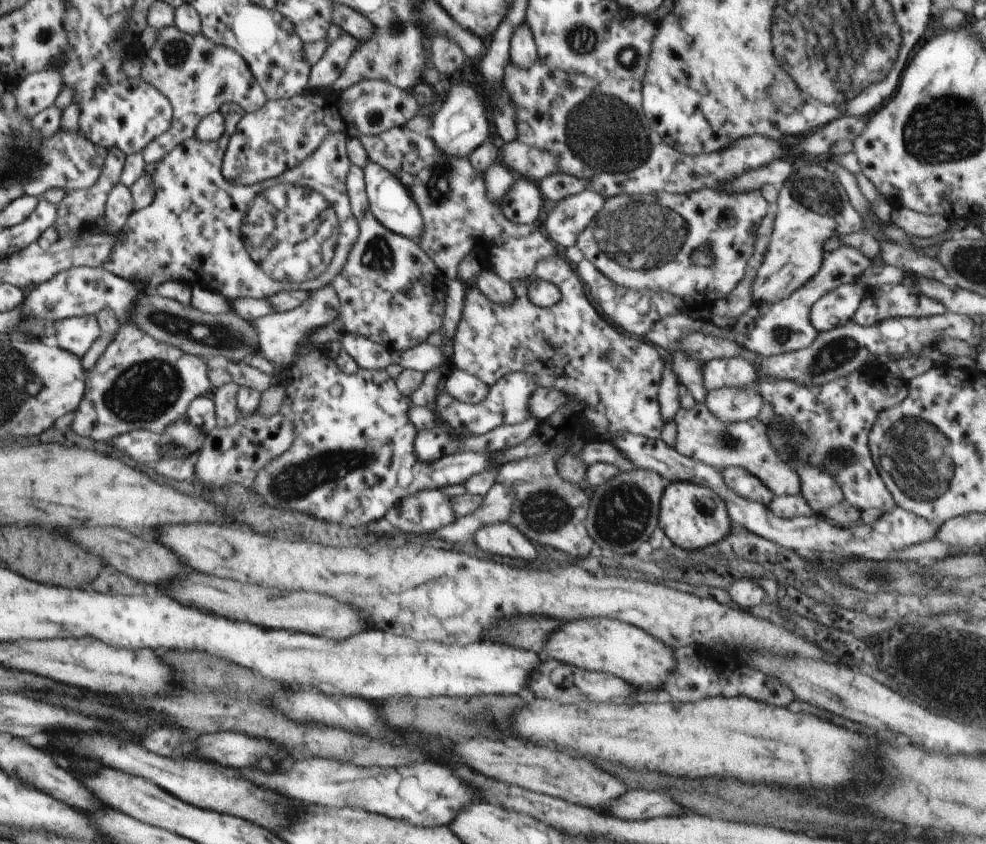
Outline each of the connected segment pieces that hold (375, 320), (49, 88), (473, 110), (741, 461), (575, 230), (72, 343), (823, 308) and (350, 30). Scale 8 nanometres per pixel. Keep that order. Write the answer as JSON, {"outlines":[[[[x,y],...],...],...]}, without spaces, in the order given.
{"outlines":[[[[350,165],[346,188],[352,214],[359,224],[359,237],[331,284],[340,303],[337,319],[344,325],[345,332],[372,339],[390,352],[418,346],[443,326],[444,273],[416,241],[392,232],[378,222],[370,210],[364,173],[358,165]]],[[[55,59],[50,67],[29,74],[17,84],[12,93],[16,99],[17,110],[24,119],[30,121],[39,112],[55,104],[57,96],[63,89],[60,65],[61,61]]],[[[466,84],[454,86],[448,92],[446,102],[440,106],[440,110],[436,110],[432,127],[428,131],[429,137],[438,147],[438,150],[455,157],[468,157],[481,144],[489,140],[490,122],[488,122],[488,112],[486,112],[486,106],[484,106],[480,97],[476,88],[466,86]]],[[[694,403],[694,406],[691,406],[688,410],[681,408],[676,413],[673,421],[677,426],[677,439],[674,448],[680,454],[713,466],[717,470],[732,465],[742,467],[756,478],[759,478],[775,497],[801,494],[798,473],[792,468],[790,463],[785,463],[783,459],[776,454],[775,449],[772,448],[768,440],[766,424],[759,422],[757,418],[749,421],[738,421],[736,423],[723,423],[706,408],[705,403]]],[[[584,189],[580,194],[572,195],[558,201],[552,212],[546,216],[543,227],[554,245],[559,250],[565,250],[577,244],[579,234],[588,227],[598,211],[604,206],[605,198],[596,191]]],[[[95,315],[60,319],[55,322],[55,329],[57,332],[53,343],[81,359],[88,348],[94,344],[94,340],[101,336]]],[[[846,283],[835,288],[817,300],[810,309],[810,322],[819,332],[826,332],[850,321],[868,288],[854,283]]],[[[334,5],[332,20],[344,33],[353,36],[360,43],[370,40],[375,31],[369,18],[346,5]]]]}

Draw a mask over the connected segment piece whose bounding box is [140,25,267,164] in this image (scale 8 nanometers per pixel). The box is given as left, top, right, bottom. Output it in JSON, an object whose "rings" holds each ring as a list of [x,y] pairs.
{"rings":[[[172,25],[159,30],[158,40],[141,60],[142,75],[140,78],[158,89],[169,101],[173,108],[173,119],[169,129],[156,137],[145,149],[141,150],[146,164],[154,164],[164,158],[175,146],[181,145],[185,140],[196,139],[197,127],[201,120],[210,113],[216,112],[224,103],[240,105],[247,113],[260,110],[266,104],[267,98],[251,73],[246,60],[235,50],[227,46],[217,45],[202,34],[191,35],[182,32]]]}

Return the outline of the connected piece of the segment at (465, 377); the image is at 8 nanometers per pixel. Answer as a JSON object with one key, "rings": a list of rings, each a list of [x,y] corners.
{"rings":[[[456,369],[444,378],[441,388],[463,403],[478,404],[490,387],[476,376]]]}

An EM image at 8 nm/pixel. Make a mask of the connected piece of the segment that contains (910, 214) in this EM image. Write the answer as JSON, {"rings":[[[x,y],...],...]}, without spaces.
{"rings":[[[892,206],[894,224],[898,226],[908,237],[920,236],[930,238],[946,232],[952,225],[949,219],[938,215],[925,215],[916,211]]]}

